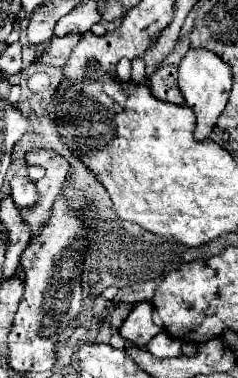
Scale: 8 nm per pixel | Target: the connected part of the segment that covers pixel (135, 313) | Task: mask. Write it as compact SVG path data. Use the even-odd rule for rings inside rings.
M142 301L142 303L134 305L132 313L126 317L126 321L122 323L122 327L118 331L126 341L130 341L138 347L146 347L148 341L152 337L156 337L162 329L152 323L152 305Z

